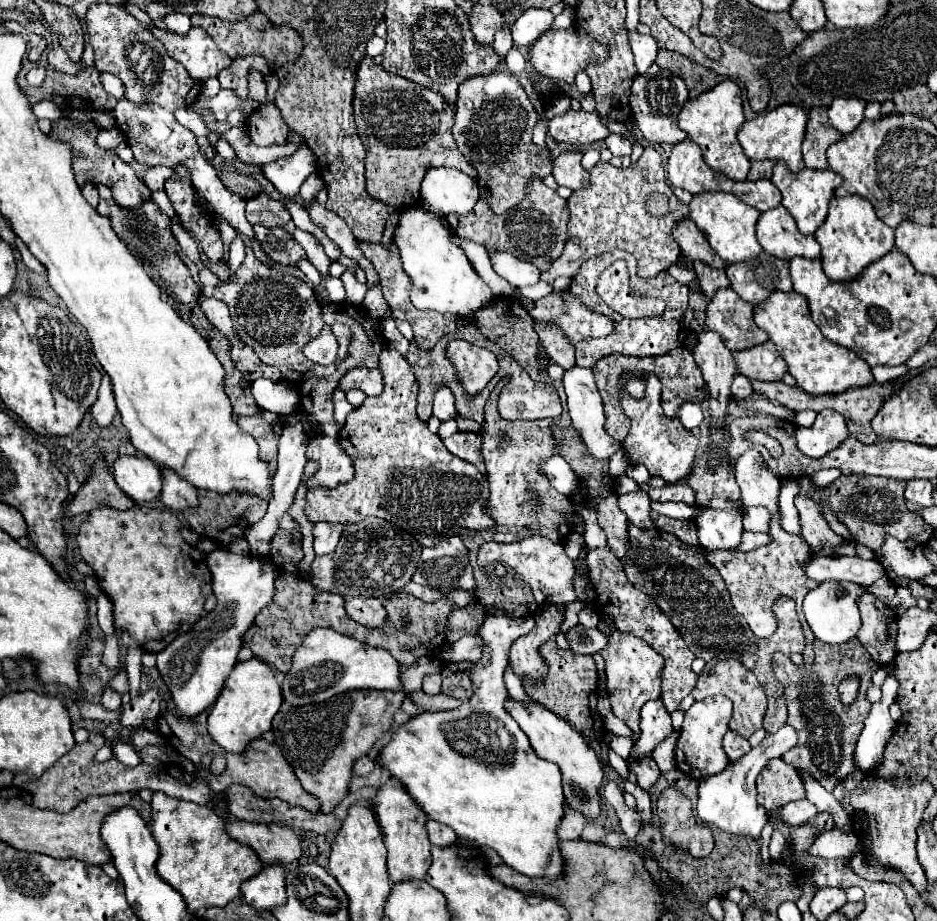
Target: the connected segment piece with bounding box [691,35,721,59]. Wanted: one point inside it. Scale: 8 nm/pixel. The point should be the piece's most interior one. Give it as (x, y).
(709, 46)

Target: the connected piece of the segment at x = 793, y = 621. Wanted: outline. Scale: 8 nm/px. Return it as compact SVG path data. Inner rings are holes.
M629 525L631 551L629 561L625 563L627 579L645 595L651 595L653 601L667 613L671 623L679 629L681 637L687 641L687 647L705 661L713 657L737 657L749 671L755 673L759 683L765 689L769 699L769 707L763 719L763 727L767 733L777 733L779 727L787 721L787 705L785 705L785 687L777 681L773 673L773 653L803 653L805 637L801 631L801 623L795 613L795 603L785 597L783 601L775 601L775 617L777 631L769 639L759 639L753 635L745 619L733 609L729 591L719 575L719 571L705 561L705 551L687 543L681 543L677 537L659 531L659 529L639 529Z

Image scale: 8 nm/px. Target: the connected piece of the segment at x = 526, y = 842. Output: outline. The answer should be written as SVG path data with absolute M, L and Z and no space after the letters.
M531 615L485 617L483 625L477 629L477 635L483 639L483 657L471 671L475 695L469 701L463 701L461 707L453 711L425 711L399 725L393 731L391 741L381 747L375 763L379 767L385 767L391 777L395 777L403 785L403 789L413 797L413 801L425 811L429 819L449 825L459 839L471 839L479 845L491 847L499 853L505 865L527 877L561 877L563 859L555 837L555 829L565 811L561 771L555 763L539 759L533 753L527 735L505 709L509 691L505 687L503 673L509 663L509 651L519 637L533 629L533 625L535 619Z

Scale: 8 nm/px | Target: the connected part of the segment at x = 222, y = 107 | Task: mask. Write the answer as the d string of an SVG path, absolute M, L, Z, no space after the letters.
M221 89L219 91L219 95L217 97L213 97L213 99L205 99L205 97L199 97L195 103L193 103L193 111L203 111L203 109L211 109L213 113L215 113L215 119L217 121L225 121L227 119L227 115L233 111L233 109L241 109L241 111L245 111L245 113L249 113L251 111L251 99L245 99L245 101L241 101L239 97L237 97L237 93L233 93L233 91L229 91L229 89Z

